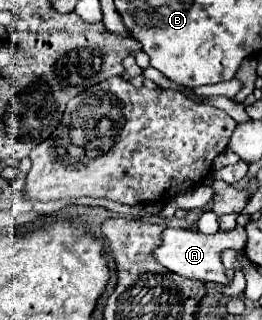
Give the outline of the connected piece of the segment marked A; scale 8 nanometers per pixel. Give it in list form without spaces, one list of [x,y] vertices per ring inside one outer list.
[[[168,227],[162,233],[162,245],[154,251],[154,257],[158,263],[168,267],[170,271],[188,277],[188,279],[200,279],[220,285],[230,285],[230,277],[226,275],[226,267],[222,265],[222,253],[226,249],[244,249],[246,245],[246,231],[244,227],[236,227],[232,231],[218,231],[214,235],[204,235],[200,231],[188,231],[188,229],[172,229]]]

